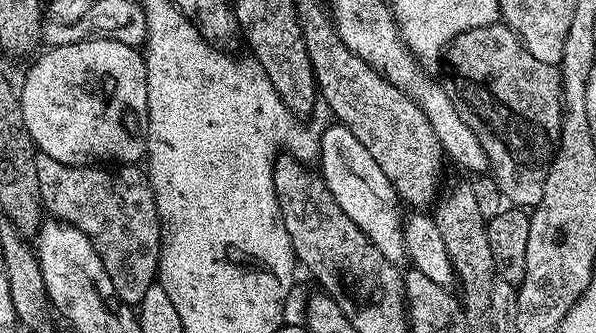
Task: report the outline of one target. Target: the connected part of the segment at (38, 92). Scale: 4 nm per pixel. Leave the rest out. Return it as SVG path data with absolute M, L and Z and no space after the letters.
M84 39L71 45L62 47L50 47L44 52L28 71L23 87L20 86L19 96L23 113L25 127L32 137L36 150L45 156L59 161L63 165L72 167L88 167L90 165L101 165L104 159L121 159L122 164L133 165L138 162L137 158L144 156L147 151L147 139L149 133L149 110L147 109L147 69L145 68L145 56L138 48L128 47L119 41L110 39Z

